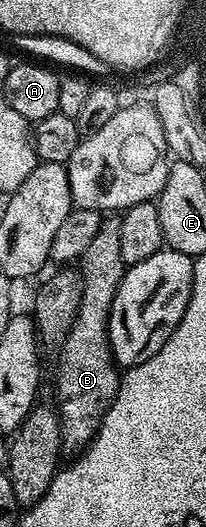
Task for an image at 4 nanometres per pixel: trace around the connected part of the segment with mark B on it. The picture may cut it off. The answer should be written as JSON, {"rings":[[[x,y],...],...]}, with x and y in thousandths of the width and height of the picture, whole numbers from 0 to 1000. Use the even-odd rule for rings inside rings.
{"rings":[[[505,412],[456,457],[417,465],[379,493],[388,577],[340,632],[282,660],[272,681],[272,757],[296,803],[296,837],[316,858],[383,860],[447,837],[485,801],[534,776],[583,736],[587,706],[524,655],[524,603],[553,556],[592,533],[612,505],[587,482],[583,416]]]}

